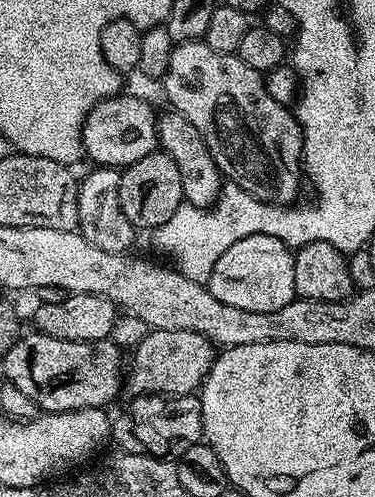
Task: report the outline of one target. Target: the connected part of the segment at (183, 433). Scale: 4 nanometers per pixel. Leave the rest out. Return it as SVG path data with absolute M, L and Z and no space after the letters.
M135 395L126 408L111 421L111 439L121 451L148 454L154 458L177 458L203 439L202 402L197 395L167 398L165 395Z

